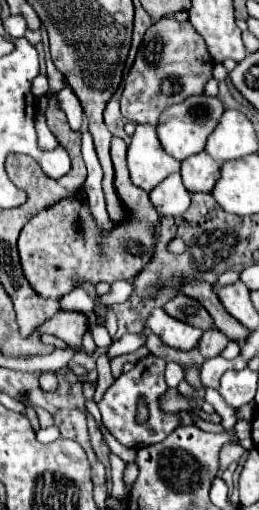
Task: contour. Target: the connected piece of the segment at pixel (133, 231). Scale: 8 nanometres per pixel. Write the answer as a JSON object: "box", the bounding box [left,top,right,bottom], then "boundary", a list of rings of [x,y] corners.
{"box":[18,137,158,299],"boundary":[[[112,137],[112,163],[116,169],[116,189],[122,197],[122,203],[130,211],[130,219],[124,225],[118,225],[112,229],[112,233],[104,239],[104,249],[100,253],[100,237],[98,229],[92,223],[88,205],[84,201],[84,193],[56,203],[50,209],[40,211],[36,217],[32,217],[20,237],[18,237],[18,253],[20,253],[20,265],[30,281],[30,287],[46,299],[60,299],[76,288],[78,281],[90,281],[92,285],[98,285],[100,281],[120,281],[120,279],[132,279],[136,277],[144,265],[152,259],[152,245],[154,245],[154,233],[156,233],[156,221],[158,213],[154,205],[148,199],[148,193],[138,189],[128,175],[126,167],[126,143],[120,137]]]}

